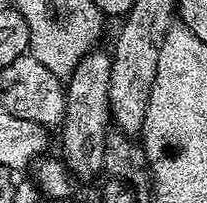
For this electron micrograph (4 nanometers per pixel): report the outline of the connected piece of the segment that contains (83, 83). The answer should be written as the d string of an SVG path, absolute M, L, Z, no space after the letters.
M101 48L94 49L68 75L65 89L65 117L59 125L61 131L60 157L66 170L78 183L89 182L105 166L105 133L111 130L109 89L111 88L112 57Z

